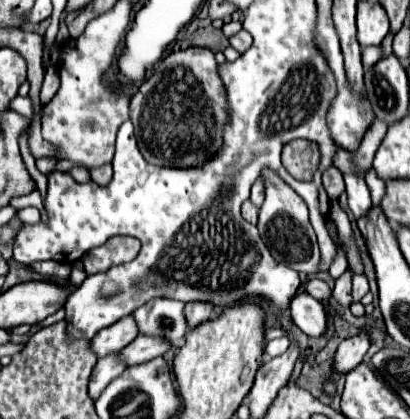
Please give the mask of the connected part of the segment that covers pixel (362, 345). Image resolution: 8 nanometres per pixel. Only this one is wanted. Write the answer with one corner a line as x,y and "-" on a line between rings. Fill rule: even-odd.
359,333
355,337
341,341
333,359
333,373
337,375
349,373
351,367
357,367
361,363
367,349
369,349
369,337
365,333

